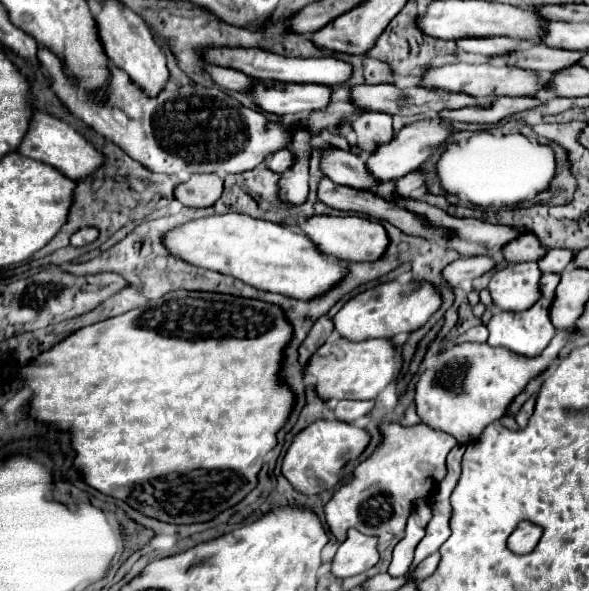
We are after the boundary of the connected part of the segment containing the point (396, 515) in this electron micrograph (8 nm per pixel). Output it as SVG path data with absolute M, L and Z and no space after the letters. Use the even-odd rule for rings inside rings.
M389 422L379 424L379 432L383 436L381 444L353 470L351 480L341 484L325 506L325 520L339 542L345 540L345 532L349 528L357 528L371 536L379 536L383 532L401 536L413 510L411 504L415 504L417 498L435 492L439 472L445 472L445 456L453 446L457 446L453 436L431 430L425 424L405 428L397 422Z

